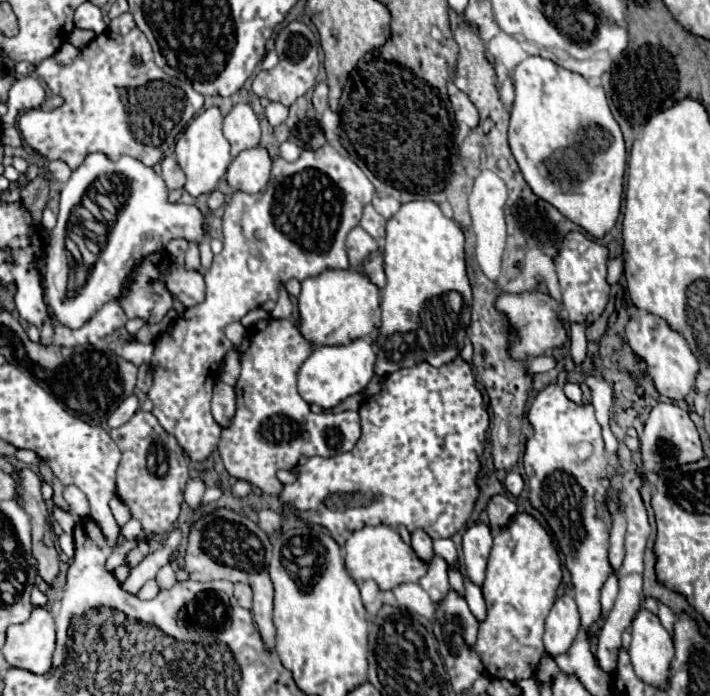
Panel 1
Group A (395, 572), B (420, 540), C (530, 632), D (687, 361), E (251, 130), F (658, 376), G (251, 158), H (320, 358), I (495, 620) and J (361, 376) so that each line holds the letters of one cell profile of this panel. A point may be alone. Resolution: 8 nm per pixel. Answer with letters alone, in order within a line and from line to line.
A
B
C I
D F
E
G
H J

